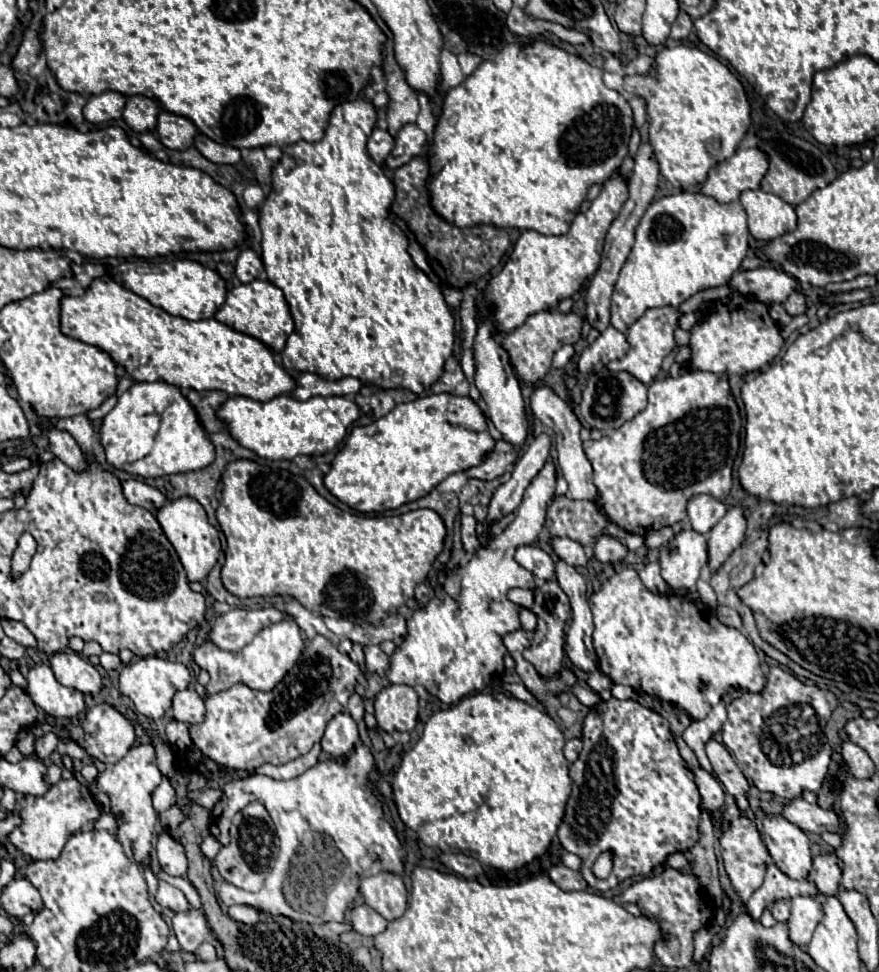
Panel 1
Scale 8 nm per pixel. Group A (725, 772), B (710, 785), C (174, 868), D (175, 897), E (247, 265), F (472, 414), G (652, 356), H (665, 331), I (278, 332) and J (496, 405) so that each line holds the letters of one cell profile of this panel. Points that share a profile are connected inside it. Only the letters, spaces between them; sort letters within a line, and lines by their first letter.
A
B
C
D
E
F
G H
I
J

